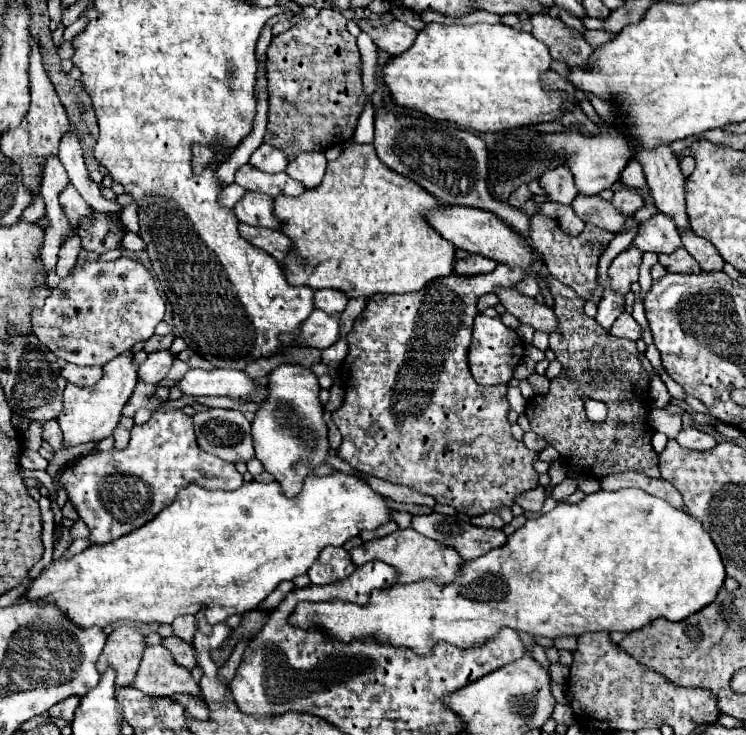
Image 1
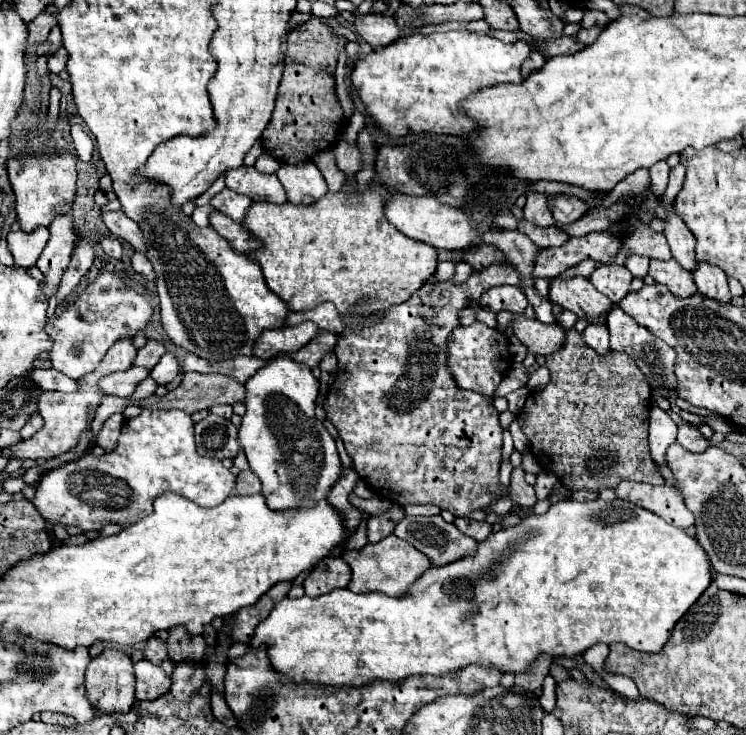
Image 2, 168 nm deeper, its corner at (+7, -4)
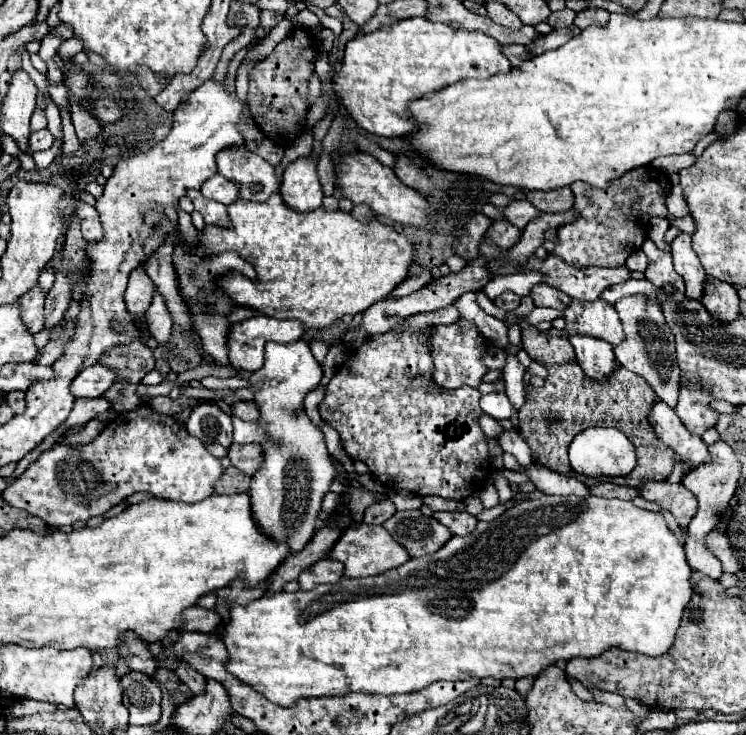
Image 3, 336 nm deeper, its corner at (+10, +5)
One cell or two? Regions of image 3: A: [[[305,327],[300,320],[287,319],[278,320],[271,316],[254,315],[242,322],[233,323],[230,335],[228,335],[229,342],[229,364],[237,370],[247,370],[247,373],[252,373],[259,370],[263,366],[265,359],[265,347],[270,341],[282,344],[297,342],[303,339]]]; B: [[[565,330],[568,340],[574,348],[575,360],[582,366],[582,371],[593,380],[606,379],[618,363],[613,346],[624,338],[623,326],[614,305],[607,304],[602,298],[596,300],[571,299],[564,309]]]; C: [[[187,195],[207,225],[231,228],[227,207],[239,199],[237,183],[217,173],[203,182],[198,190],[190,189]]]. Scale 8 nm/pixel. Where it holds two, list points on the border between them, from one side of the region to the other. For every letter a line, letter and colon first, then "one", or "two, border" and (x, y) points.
A: one
B: two, border (566, 335), (576, 332), (593, 335), (604, 339), (612, 347)
C: two, border (199, 188), (199, 191), (206, 197), (219, 201), (226, 207)

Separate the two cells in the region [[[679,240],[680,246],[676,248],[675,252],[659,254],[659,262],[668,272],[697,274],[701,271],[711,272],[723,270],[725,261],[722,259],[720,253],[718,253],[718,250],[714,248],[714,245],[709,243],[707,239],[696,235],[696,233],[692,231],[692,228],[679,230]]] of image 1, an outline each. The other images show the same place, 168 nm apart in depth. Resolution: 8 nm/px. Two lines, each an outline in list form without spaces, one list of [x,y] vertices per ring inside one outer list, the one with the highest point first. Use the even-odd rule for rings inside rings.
[[[692,228],[679,230],[679,240],[680,245],[698,261],[701,271],[723,270],[725,261],[718,250],[707,239],[696,235]]]
[[[681,245],[676,248],[675,252],[659,254],[659,262],[672,273],[697,274],[701,272],[698,261]]]

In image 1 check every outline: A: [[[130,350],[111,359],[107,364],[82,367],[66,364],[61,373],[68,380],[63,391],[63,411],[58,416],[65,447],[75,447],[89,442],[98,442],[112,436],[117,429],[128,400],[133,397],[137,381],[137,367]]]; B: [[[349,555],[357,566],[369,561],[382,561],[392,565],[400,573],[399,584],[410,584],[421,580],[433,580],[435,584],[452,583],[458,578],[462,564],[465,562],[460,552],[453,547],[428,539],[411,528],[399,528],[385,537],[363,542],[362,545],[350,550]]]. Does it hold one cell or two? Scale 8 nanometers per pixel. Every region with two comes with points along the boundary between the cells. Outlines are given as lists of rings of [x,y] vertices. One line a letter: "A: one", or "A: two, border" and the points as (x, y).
A: two, border (103, 366), (103, 374), (93, 384), (80, 386), (71, 382), (68, 383)
B: one

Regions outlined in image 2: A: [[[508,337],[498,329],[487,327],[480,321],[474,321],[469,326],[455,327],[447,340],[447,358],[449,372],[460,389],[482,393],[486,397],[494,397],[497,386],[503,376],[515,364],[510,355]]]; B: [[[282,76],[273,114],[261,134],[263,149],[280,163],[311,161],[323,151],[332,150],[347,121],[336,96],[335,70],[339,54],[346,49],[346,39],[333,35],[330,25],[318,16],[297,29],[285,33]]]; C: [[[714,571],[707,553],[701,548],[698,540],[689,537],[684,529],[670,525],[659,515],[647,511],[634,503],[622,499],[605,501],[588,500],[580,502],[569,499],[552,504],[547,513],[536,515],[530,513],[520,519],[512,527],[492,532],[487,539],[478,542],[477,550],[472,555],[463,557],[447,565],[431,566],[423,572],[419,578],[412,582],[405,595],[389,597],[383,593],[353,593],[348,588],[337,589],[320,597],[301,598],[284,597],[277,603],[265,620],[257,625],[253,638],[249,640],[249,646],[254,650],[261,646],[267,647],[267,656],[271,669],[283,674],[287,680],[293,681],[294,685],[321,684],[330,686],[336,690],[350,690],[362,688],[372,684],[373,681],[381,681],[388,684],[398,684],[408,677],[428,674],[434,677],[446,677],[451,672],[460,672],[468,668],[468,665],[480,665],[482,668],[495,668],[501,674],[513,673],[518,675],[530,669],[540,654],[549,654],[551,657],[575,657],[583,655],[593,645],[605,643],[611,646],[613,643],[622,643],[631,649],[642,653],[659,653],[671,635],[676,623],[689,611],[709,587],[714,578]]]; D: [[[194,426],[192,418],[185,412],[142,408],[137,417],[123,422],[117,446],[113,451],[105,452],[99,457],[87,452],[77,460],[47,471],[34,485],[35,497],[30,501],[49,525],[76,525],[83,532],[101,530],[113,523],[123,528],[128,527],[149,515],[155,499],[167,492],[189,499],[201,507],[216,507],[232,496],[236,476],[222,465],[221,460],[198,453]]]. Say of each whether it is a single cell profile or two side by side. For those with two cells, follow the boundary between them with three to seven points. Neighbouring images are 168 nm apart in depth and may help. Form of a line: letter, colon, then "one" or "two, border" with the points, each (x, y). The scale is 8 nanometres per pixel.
A: one
B: one
C: one
D: one

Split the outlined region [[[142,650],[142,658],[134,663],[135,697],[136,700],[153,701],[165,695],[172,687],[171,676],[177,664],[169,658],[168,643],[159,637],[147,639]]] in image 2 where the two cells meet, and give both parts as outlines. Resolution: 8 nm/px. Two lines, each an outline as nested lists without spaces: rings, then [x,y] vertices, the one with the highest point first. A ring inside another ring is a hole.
[[[152,636],[147,639],[142,650],[142,658],[153,663],[153,665],[157,665],[168,676],[172,676],[177,664],[169,658],[168,643],[166,641]]]
[[[144,658],[134,663],[134,675],[136,700],[153,701],[172,687],[172,678]]]

